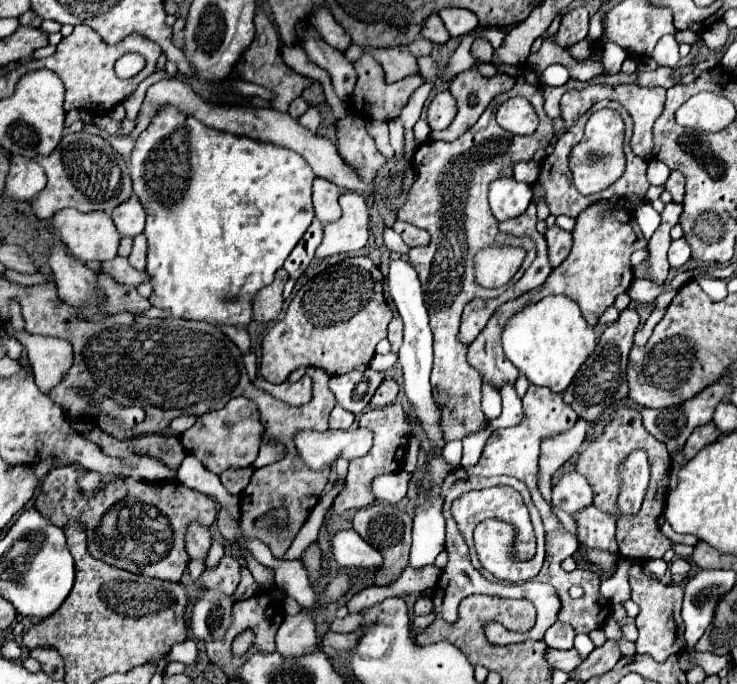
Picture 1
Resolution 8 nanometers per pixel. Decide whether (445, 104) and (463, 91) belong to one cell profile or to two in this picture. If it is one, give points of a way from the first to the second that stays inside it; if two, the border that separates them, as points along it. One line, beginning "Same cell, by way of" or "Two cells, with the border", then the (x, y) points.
Two cells, with the border (431, 131), (447, 129), (456, 118), (457, 103), (449, 90)

